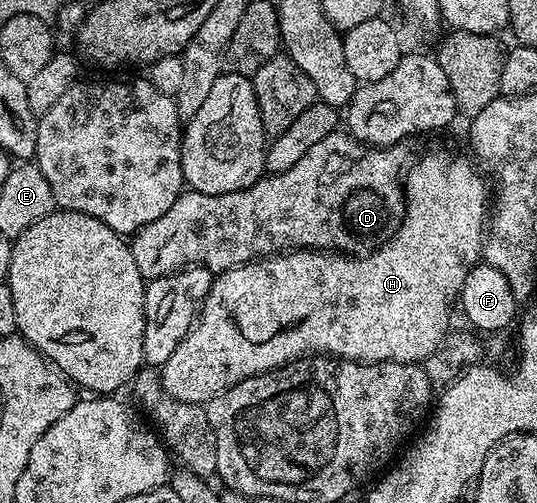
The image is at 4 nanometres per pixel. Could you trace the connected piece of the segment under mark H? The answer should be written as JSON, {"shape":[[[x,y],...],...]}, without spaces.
{"shape":[[[431,150],[428,154],[421,155],[412,166],[410,163],[405,174],[403,223],[399,225],[399,231],[388,242],[383,243],[378,250],[372,250],[358,256],[326,250],[288,250],[269,254],[265,258],[256,258],[253,262],[246,262],[240,266],[229,268],[221,274],[214,275],[211,279],[209,292],[205,296],[205,300],[199,305],[199,313],[195,316],[195,323],[189,328],[185,340],[181,340],[181,344],[177,344],[173,356],[169,356],[169,360],[165,360],[165,364],[158,371],[165,392],[177,400],[206,404],[241,380],[252,378],[258,374],[268,374],[270,370],[281,368],[289,362],[298,362],[299,359],[308,356],[330,356],[344,358],[350,362],[413,362],[423,364],[426,363],[428,358],[438,355],[440,353],[439,345],[446,340],[447,329],[451,326],[451,305],[453,307],[456,305],[471,267],[480,265],[485,223],[489,218],[488,179],[480,173],[476,163],[466,153],[464,154],[454,154],[451,150]]]}

